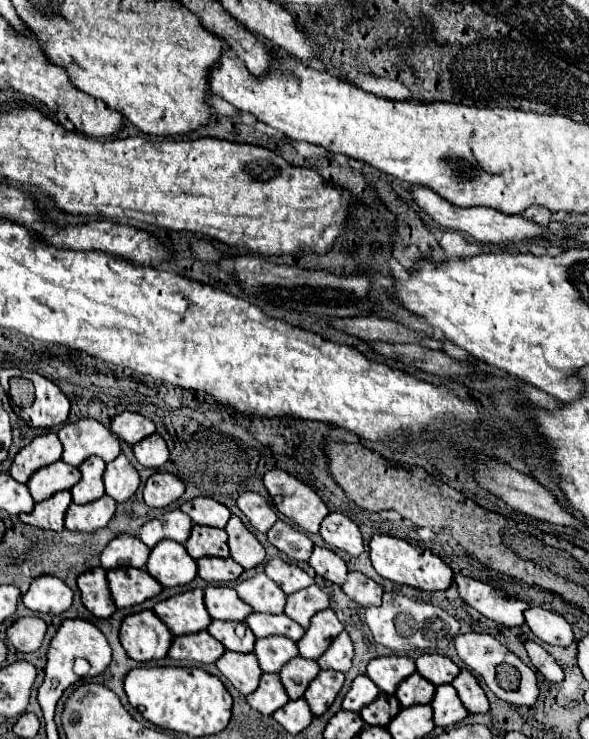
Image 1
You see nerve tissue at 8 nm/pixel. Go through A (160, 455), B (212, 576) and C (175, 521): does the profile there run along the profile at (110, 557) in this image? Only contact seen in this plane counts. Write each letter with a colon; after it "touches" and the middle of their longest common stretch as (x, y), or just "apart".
A: apart
B: apart
C: touches (143, 542)

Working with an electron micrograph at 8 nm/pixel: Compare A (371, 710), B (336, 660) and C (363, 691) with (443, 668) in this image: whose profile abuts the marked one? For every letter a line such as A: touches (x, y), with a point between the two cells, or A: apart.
A: apart
B: apart
C: apart

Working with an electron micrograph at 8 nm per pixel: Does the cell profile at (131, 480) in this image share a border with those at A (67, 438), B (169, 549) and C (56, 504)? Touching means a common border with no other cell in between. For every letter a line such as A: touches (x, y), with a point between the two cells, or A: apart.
A: touches (114, 459)
B: apart
C: apart

